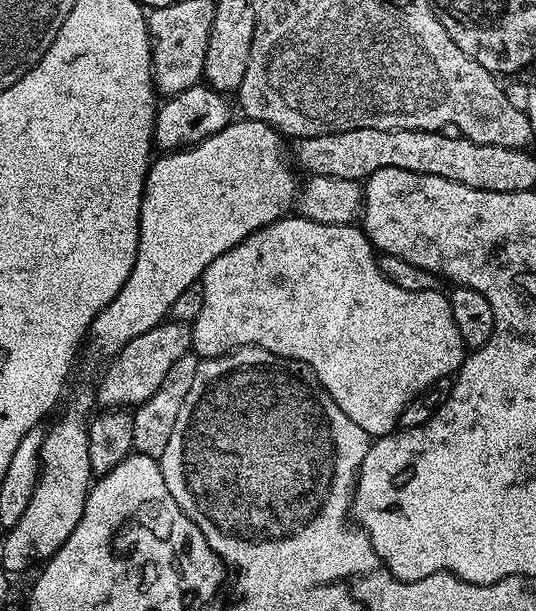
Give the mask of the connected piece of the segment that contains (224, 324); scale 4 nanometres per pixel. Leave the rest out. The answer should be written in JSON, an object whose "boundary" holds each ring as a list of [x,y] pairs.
{"boundary":[[[289,214],[273,224],[267,224],[257,232],[251,233],[246,240],[241,240],[234,248],[229,248],[219,258],[215,258],[205,267],[205,273],[199,281],[201,303],[196,305],[195,315],[191,320],[191,348],[198,357],[219,357],[229,352],[235,352],[239,348],[262,348],[271,354],[281,357],[286,362],[298,360],[306,364],[317,375],[316,383],[322,384],[324,395],[330,396],[343,410],[343,414],[355,422],[371,438],[387,436],[398,427],[401,415],[405,407],[411,401],[417,399],[432,386],[436,380],[444,376],[452,377],[465,361],[467,349],[459,330],[455,326],[455,318],[451,318],[449,309],[449,297],[441,290],[428,292],[412,292],[395,286],[395,282],[388,280],[381,273],[378,253],[369,242],[368,236],[356,223],[324,224],[309,220],[300,214]]]}

